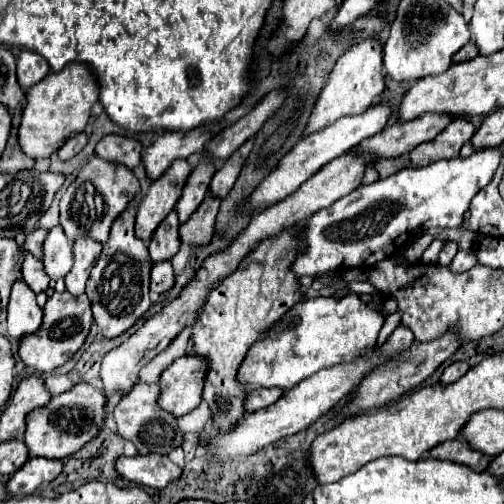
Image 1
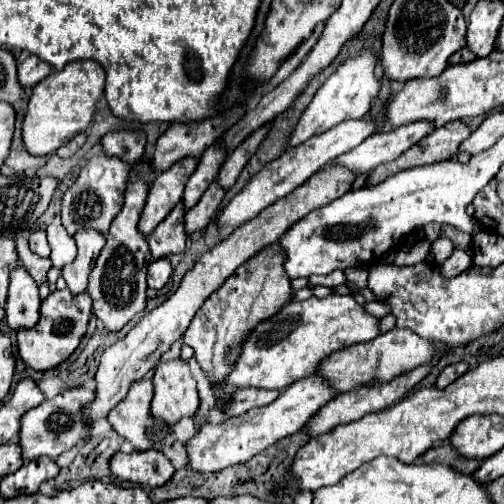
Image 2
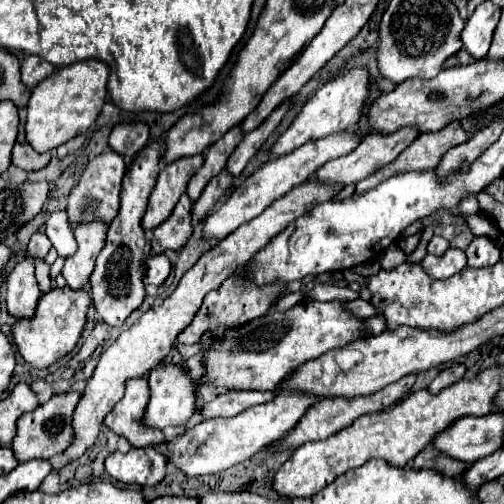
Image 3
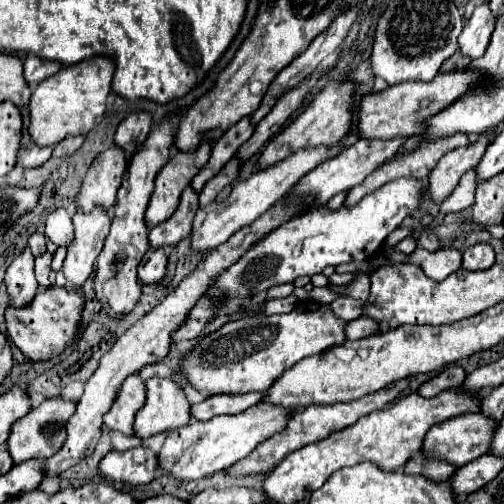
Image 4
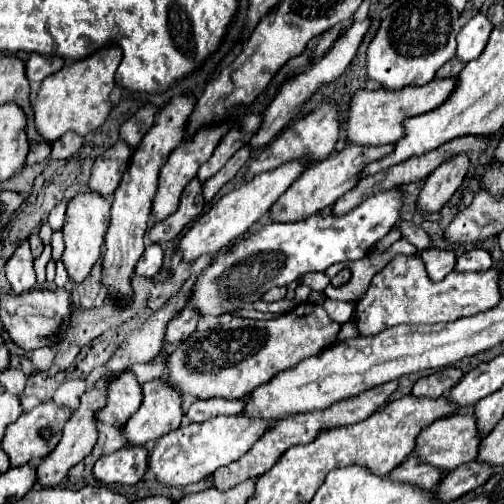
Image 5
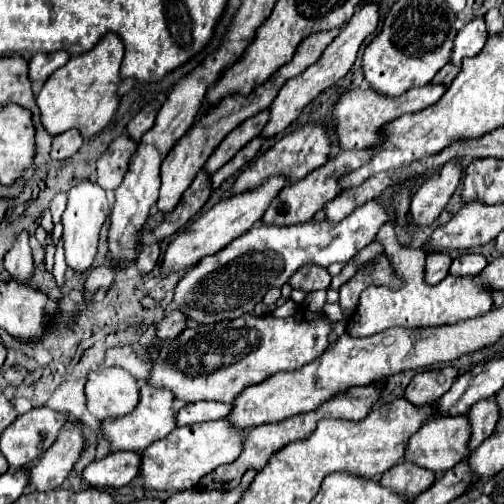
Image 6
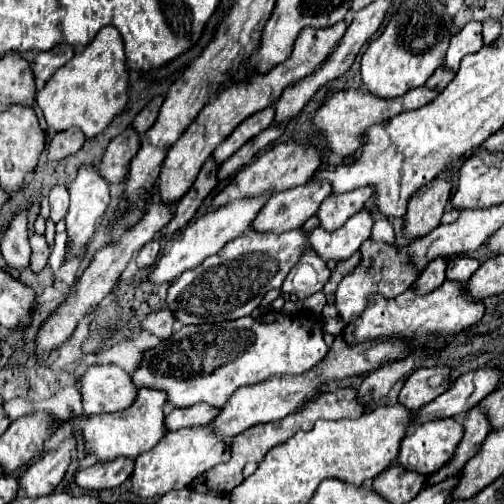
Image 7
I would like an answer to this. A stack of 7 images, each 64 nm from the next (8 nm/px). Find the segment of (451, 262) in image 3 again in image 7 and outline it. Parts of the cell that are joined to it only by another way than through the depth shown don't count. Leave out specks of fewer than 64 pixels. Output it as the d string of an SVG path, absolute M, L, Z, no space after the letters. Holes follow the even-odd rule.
M434 260L432 264L428 264L428 268L424 268L424 272L418 276L416 280L416 292L418 294L426 294L436 290L444 280L444 272L446 272L446 260Z

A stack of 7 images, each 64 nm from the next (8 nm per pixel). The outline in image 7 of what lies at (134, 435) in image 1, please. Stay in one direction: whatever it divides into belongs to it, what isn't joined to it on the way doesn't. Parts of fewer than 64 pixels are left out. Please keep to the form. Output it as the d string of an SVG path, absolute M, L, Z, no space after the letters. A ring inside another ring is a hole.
M94 364L86 370L86 374L80 378L80 386L82 386L82 404L84 404L84 412L88 416L94 414L102 414L102 412L118 412L124 410L128 406L134 404L136 400L136 392L138 388L132 384L130 374L126 374L122 368L118 366L104 366L104 364Z

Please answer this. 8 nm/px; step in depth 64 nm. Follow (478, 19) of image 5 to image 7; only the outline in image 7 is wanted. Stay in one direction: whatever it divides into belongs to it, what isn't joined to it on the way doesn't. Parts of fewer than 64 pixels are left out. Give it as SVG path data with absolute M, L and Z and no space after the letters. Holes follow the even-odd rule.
M468 22L458 34L452 36L450 40L450 48L446 52L446 62L444 66L452 72L458 70L460 60L466 54L474 54L484 46L482 42L482 22Z

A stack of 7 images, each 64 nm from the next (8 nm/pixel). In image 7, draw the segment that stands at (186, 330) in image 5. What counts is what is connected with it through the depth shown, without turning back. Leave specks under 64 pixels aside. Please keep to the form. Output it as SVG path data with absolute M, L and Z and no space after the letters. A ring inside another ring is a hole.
M164 308L154 314L148 314L146 320L142 322L142 326L144 326L144 330L150 330L152 334L156 334L160 340L166 340L174 332L174 320L176 318L172 316L172 310Z

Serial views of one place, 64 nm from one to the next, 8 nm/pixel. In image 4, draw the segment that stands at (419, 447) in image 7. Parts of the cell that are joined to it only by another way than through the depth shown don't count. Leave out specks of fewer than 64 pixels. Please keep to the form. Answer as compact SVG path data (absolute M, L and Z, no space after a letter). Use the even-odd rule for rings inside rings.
M468 412L456 418L450 418L438 426L432 426L430 432L426 434L422 452L426 456L434 456L434 458L442 458L448 460L450 464L454 464L456 468L480 458L482 454L490 452L490 444L492 444L492 432L496 432L496 424L492 424L492 420L484 420L484 416Z

